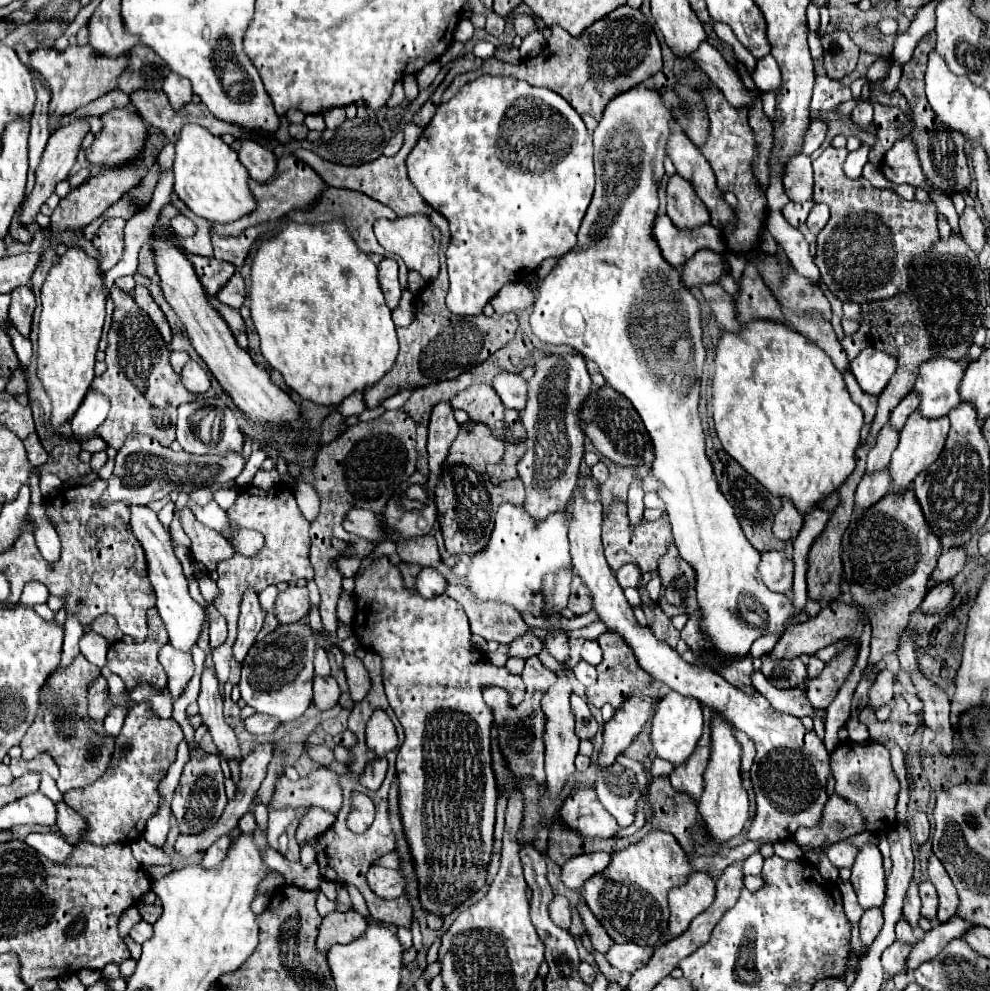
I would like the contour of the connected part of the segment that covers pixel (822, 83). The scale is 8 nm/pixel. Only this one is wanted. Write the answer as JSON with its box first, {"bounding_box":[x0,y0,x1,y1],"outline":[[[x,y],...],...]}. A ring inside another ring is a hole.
{"bounding_box":[810,77,852,115],"outline":[[[816,77],[814,83],[814,95],[812,95],[812,103],[810,103],[810,113],[812,115],[822,115],[832,111],[834,107],[838,107],[840,103],[852,99],[850,89],[844,87],[840,81],[834,81],[830,77]]]}

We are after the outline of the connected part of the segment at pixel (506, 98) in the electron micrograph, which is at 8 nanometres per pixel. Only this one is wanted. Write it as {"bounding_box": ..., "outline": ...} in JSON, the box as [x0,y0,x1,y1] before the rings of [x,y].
{"bounding_box":[408,75,594,315],"outline":[[[482,75],[470,83],[466,83],[448,103],[438,105],[436,115],[432,121],[424,127],[424,133],[420,135],[416,147],[408,155],[408,177],[412,185],[418,189],[422,199],[438,213],[442,213],[450,223],[452,241],[446,251],[446,263],[448,263],[448,275],[450,275],[450,291],[446,297],[446,307],[454,315],[480,315],[484,305],[506,285],[524,281],[534,269],[540,267],[540,263],[548,257],[560,259],[576,245],[576,233],[580,229],[580,221],[592,201],[594,193],[594,161],[592,161],[594,145],[592,135],[588,133],[582,117],[576,113],[576,109],[562,99],[558,93],[542,87],[532,87],[526,81],[514,79],[514,77],[494,77],[494,75]]]}

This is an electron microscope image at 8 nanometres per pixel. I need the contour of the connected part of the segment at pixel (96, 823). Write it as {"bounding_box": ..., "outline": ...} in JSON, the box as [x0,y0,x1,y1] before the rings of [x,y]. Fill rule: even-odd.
{"bounding_box":[64,703,183,847],"outline":[[[146,703],[130,707],[104,775],[92,785],[64,793],[64,801],[86,821],[82,841],[106,847],[110,843],[132,843],[144,835],[146,821],[158,807],[156,781],[160,781],[174,763],[176,747],[183,739],[177,722],[154,717]]]}

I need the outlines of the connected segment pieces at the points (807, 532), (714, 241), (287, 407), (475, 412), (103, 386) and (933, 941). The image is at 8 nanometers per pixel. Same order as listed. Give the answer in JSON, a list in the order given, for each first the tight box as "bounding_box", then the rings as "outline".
[{"bounding_box":[794,509,828,609],"outline":[[[812,509],[804,515],[804,527],[800,529],[798,537],[794,539],[794,605],[804,609],[804,603],[808,601],[806,591],[806,555],[812,545],[812,541],[822,533],[828,513],[820,509]]]},{"bounding_box":[652,215,726,267],"outline":[[[660,215],[652,227],[654,241],[660,247],[662,257],[672,267],[682,267],[698,249],[712,249],[716,253],[724,253],[726,245],[722,235],[712,225],[702,225],[692,231],[682,231],[674,227],[668,215]]]},{"bounding_box":[152,235,298,427],"outline":[[[154,235],[152,249],[156,253],[158,275],[162,281],[162,291],[164,291],[166,301],[176,311],[176,315],[182,319],[192,347],[204,359],[204,363],[214,373],[214,377],[220,381],[224,391],[234,399],[236,407],[240,407],[256,423],[274,423],[274,425],[290,423],[292,427],[296,427],[298,425],[298,407],[278,385],[274,385],[270,381],[268,371],[254,365],[248,351],[244,351],[236,345],[232,331],[208,303],[204,287],[198,281],[198,277],[192,269],[192,263],[186,259],[180,243],[162,241],[160,237],[156,239],[156,235]]]},{"bounding_box":[450,383,526,443],"outline":[[[484,383],[472,385],[472,387],[460,391],[458,395],[454,395],[450,399],[450,405],[452,405],[452,409],[464,409],[470,415],[472,421],[486,423],[492,429],[492,433],[496,437],[502,437],[506,443],[514,443],[514,441],[524,441],[526,439],[526,431],[524,431],[524,427],[520,423],[520,413],[514,411],[514,409],[504,407],[504,403],[500,401],[500,397],[492,389],[492,385],[484,385]]]},{"bounding_box":[94,287,216,451],"outline":[[[112,287],[114,299],[114,317],[112,329],[108,333],[108,349],[106,349],[106,373],[96,377],[94,389],[110,399],[110,413],[106,421],[98,427],[96,435],[102,437],[108,447],[116,451],[122,447],[128,435],[150,435],[158,439],[162,445],[170,445],[174,441],[176,429],[176,407],[186,401],[198,401],[216,397],[216,392],[210,388],[203,395],[190,395],[180,381],[180,375],[170,367],[170,351],[162,341],[158,329],[150,321],[150,317],[134,303],[130,293]]]},{"bounding_box":[906,917,972,971],"outline":[[[954,917],[954,919],[946,921],[946,923],[940,923],[940,925],[932,927],[930,931],[926,931],[924,937],[914,945],[912,953],[908,955],[906,971],[912,971],[912,969],[916,969],[920,963],[934,959],[934,957],[944,949],[944,945],[946,945],[950,939],[962,937],[964,931],[966,931],[970,925],[972,925],[972,923]]]}]

